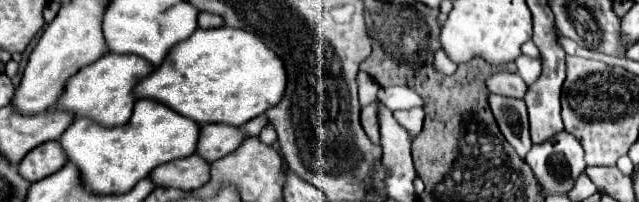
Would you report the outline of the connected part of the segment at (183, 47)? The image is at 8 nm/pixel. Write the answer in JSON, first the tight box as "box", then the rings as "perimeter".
{"box":[135,26,287,126],"perimeter":[[[221,26],[213,30],[197,28],[189,40],[177,44],[169,52],[167,60],[151,76],[147,76],[135,86],[135,94],[137,98],[155,98],[157,102],[163,102],[165,106],[195,120],[201,126],[203,124],[241,126],[247,120],[279,104],[285,86],[287,86],[287,72],[283,68],[283,60],[279,60],[279,56],[275,56],[275,52],[271,52],[271,48],[263,44],[263,40],[259,40],[253,32]]]}

